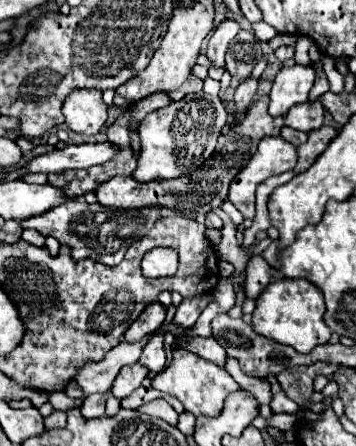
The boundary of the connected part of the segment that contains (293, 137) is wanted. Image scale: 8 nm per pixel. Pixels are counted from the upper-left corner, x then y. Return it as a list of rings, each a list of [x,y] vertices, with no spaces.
[[[282,127],[282,131],[280,131],[280,137],[282,139],[286,139],[288,143],[292,143],[292,145],[302,145],[302,143],[306,143],[306,139],[308,139],[308,135],[306,133],[302,133],[302,131],[294,131],[294,129],[290,129],[290,127]]]

